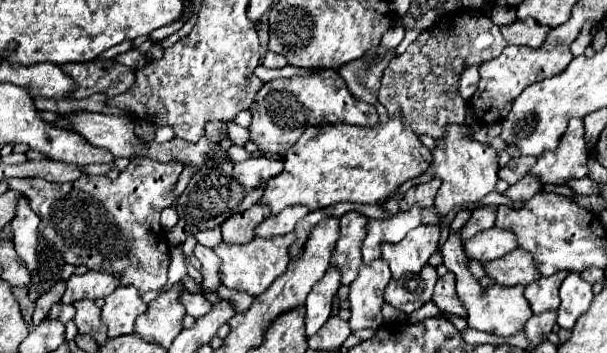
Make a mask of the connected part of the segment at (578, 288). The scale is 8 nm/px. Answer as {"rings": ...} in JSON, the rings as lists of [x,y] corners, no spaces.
{"rings":[[[569,273],[567,279],[561,283],[561,305],[557,309],[559,327],[573,329],[579,315],[583,315],[589,309],[591,299],[591,283],[587,283],[581,277],[581,273]]]}

